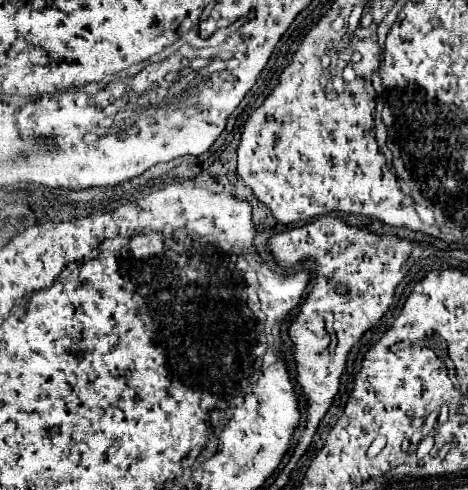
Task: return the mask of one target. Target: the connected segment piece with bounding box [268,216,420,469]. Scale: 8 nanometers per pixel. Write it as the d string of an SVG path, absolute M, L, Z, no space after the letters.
M338 216L316 218L310 224L274 234L268 240L268 250L282 270L292 270L306 258L314 258L316 262L312 290L302 304L302 310L288 326L288 336L294 344L296 382L308 406L307 425L291 456L291 469L295 469L310 446L320 420L340 388L340 374L344 372L352 344L356 344L360 336L384 316L392 302L394 288L405 277L412 261L417 263L420 260L411 260L408 248L408 240L404 238L390 234L378 236L370 230L352 226Z

